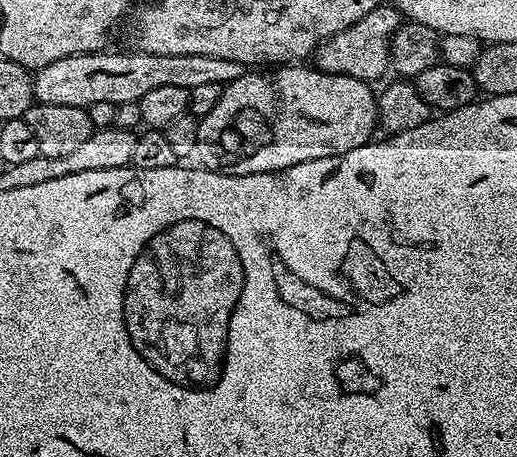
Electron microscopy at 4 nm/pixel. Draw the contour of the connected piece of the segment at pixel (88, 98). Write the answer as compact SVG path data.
M138 48L130 49L120 54L74 54L65 56L65 60L53 60L53 64L45 64L45 68L33 74L35 102L65 104L65 108L86 108L106 102L120 106L122 102L138 102L145 92L153 92L153 88L185 88L191 91L201 84L217 84L222 88L245 72L240 62L221 60L221 56L157 56Z

